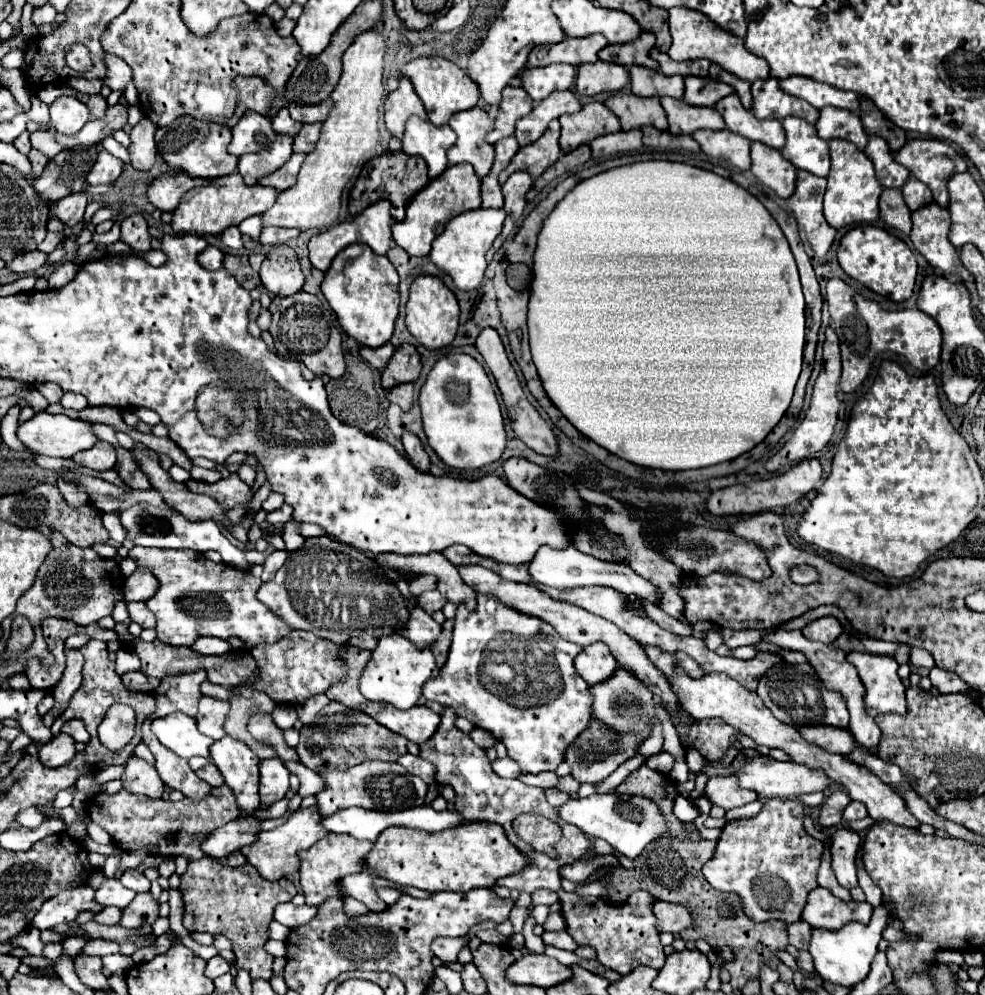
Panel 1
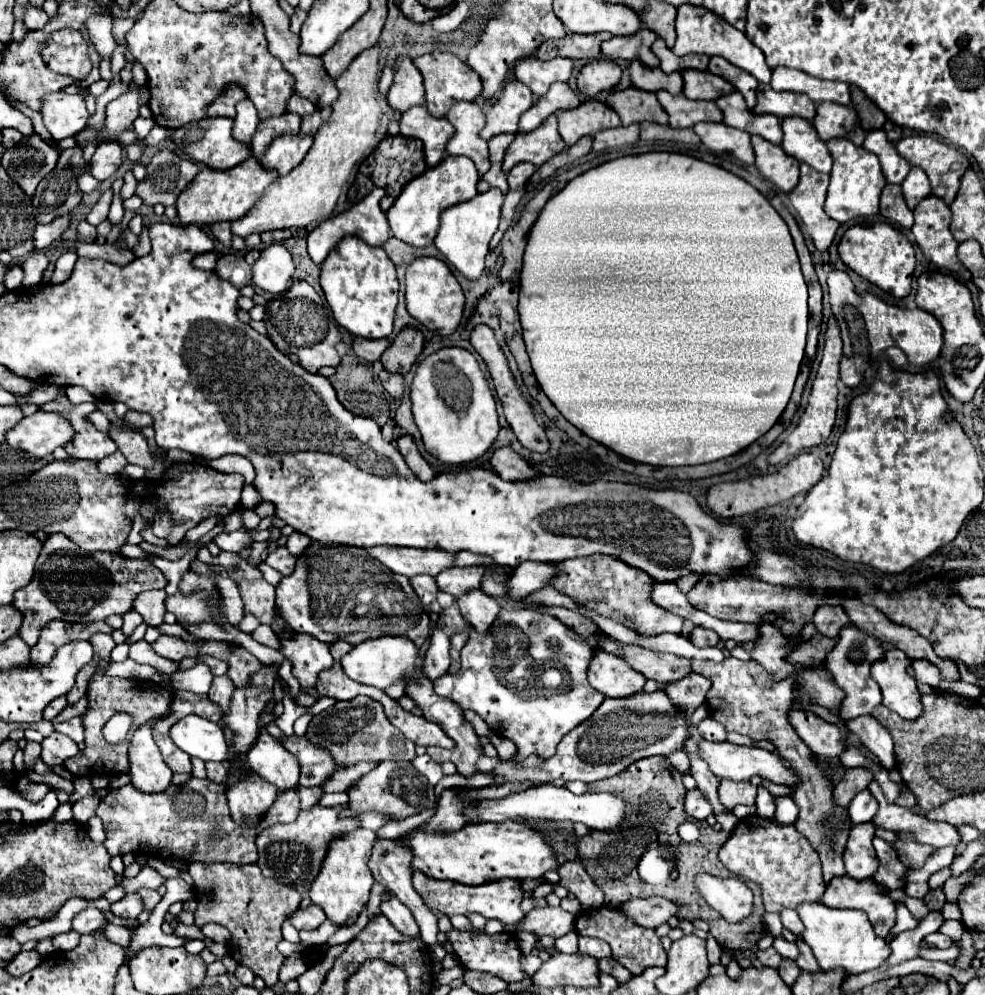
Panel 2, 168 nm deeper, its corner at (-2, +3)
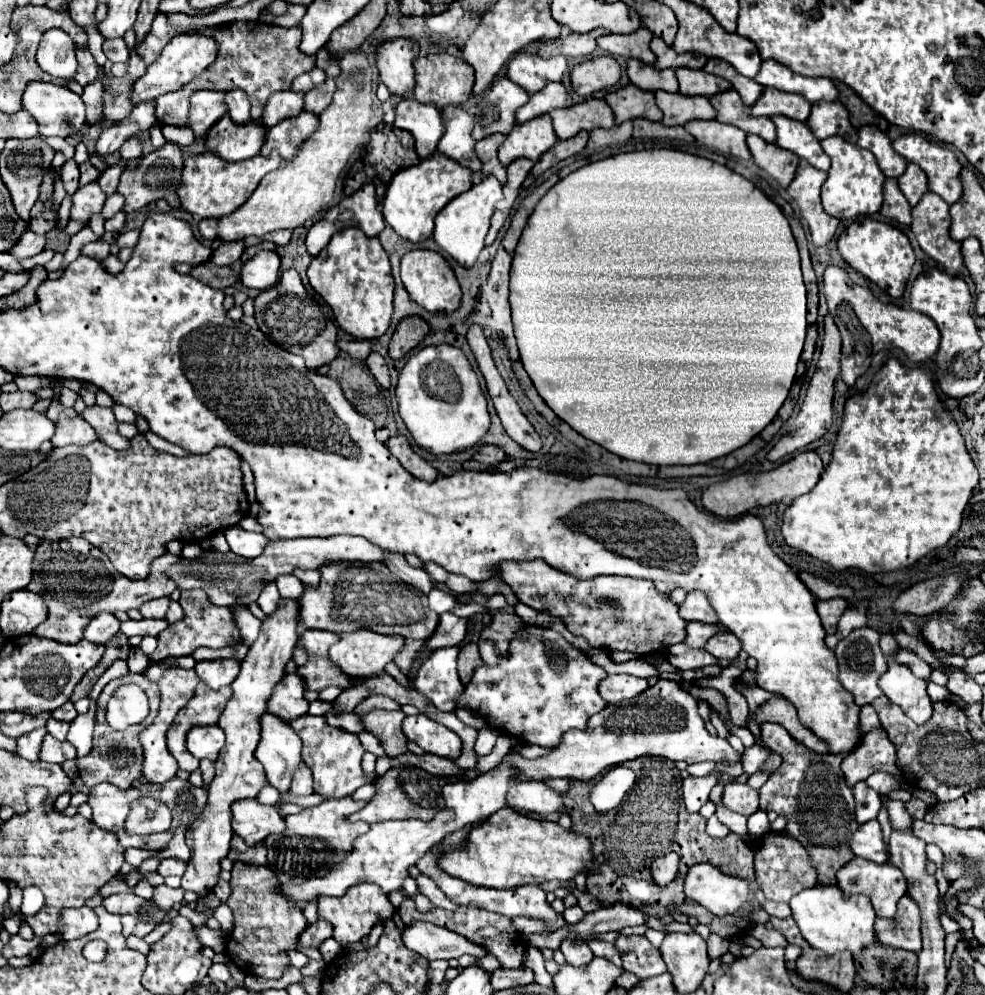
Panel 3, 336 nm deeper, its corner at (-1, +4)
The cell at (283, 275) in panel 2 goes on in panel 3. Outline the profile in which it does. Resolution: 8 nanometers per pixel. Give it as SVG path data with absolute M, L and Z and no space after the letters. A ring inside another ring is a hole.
M260 250L252 260L242 266L240 280L246 288L270 290L278 282L280 256L274 250Z

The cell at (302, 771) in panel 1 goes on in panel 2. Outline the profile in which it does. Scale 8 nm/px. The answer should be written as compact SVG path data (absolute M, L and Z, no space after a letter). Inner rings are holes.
M357 763L357 765L355 765L355 767L351 767L351 769L337 771L337 773L333 775L331 783L325 783L325 785L321 785L321 787L323 787L323 791L325 791L325 793L345 791L345 789L347 789L347 785L349 785L351 781L359 779L361 775L365 775L367 771L371 771L371 769L373 769L373 767L377 767L377 765L379 765L379 763ZM361 765L365 765L365 767L363 767L363 771L361 771Z

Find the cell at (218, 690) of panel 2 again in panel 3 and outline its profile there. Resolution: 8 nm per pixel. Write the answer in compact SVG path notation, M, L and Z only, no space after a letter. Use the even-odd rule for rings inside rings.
M212 660L212 662L198 662L196 672L198 676L212 688L220 690L222 686L228 686L238 676L240 662L238 660Z

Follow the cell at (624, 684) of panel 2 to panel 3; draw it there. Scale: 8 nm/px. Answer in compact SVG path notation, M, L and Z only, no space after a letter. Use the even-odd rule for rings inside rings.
M608 674L598 684L598 692L606 702L630 700L646 688L648 688L646 678L636 678L636 676L630 676L630 674Z

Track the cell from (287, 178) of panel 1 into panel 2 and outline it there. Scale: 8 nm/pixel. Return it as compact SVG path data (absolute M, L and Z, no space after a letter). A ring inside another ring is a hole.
M279 135L271 147L267 147L267 153L263 153L263 167L265 169L277 169L279 175L287 175L313 145L313 137L301 137L301 135Z

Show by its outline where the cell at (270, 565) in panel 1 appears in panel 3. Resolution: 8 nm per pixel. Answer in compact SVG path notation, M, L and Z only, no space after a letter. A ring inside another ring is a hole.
M296 568L292 572L296 578L300 578L304 582L304 586L316 586L320 582L320 574L318 570L302 570L302 568Z

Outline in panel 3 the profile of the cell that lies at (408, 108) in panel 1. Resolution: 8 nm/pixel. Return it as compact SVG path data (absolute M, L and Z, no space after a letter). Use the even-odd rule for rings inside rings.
M398 38L378 46L378 70L382 82L390 94L400 98L414 98L414 58L418 56L418 44L414 40Z

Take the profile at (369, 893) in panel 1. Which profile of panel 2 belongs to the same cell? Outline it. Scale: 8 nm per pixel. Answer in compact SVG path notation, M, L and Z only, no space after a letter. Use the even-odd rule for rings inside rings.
M391 895L389 901L381 903L381 911L399 933L403 933L407 937L419 937L419 925L415 923L411 911L403 903L399 903L399 899L395 899L395 895Z

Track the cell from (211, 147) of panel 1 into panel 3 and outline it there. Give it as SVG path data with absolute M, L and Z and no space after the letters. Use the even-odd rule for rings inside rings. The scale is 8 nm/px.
M222 116L204 136L204 146L226 162L240 162L260 154L264 144L262 124L250 122L250 126L234 126L230 116Z

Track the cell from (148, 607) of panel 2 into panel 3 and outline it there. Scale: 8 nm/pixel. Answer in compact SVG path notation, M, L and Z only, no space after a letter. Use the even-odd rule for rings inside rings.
M164 596L164 598L156 598L156 600L142 604L138 610L144 618L164 618L168 612L168 604L170 604L170 598Z

